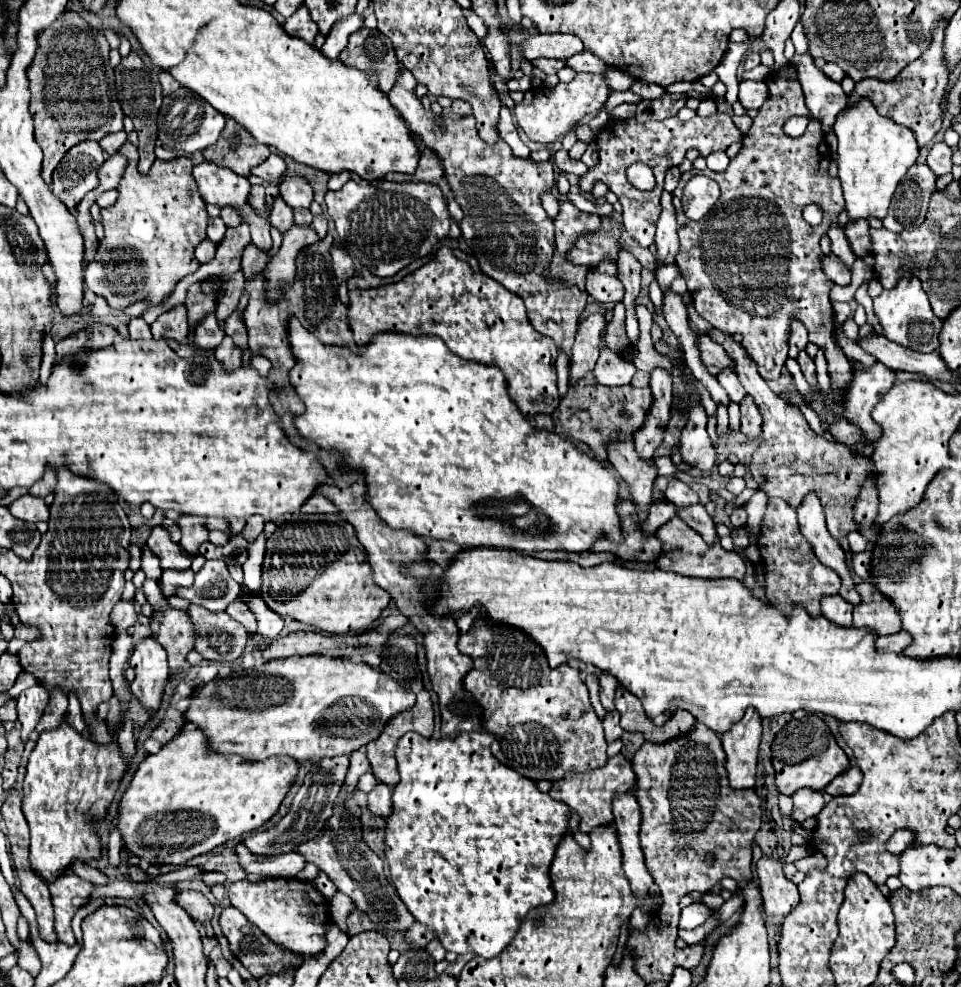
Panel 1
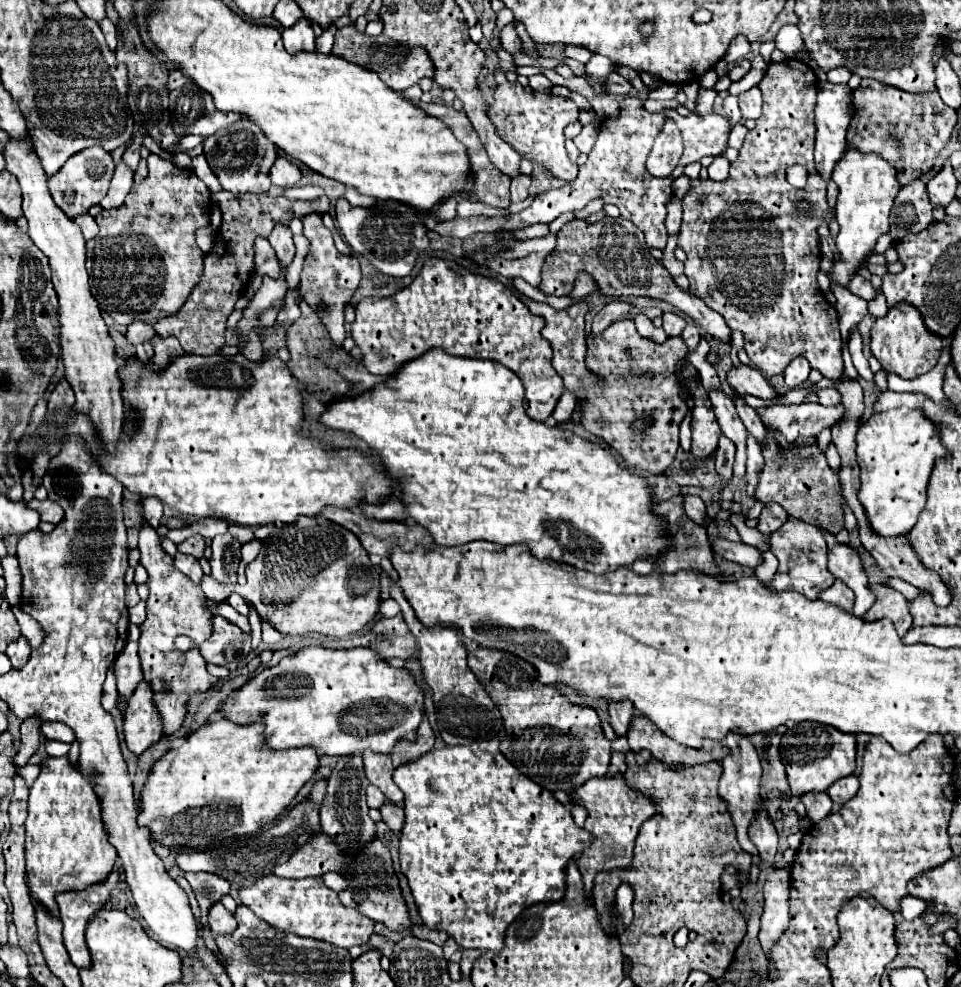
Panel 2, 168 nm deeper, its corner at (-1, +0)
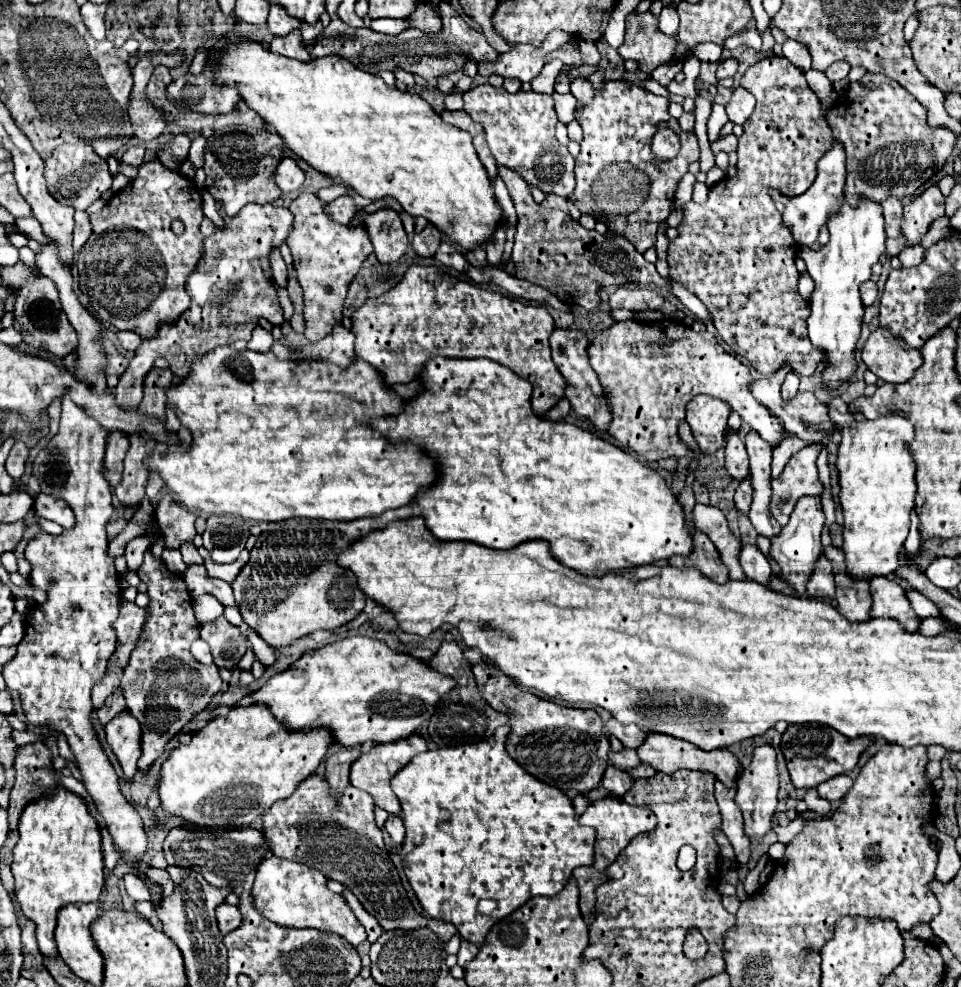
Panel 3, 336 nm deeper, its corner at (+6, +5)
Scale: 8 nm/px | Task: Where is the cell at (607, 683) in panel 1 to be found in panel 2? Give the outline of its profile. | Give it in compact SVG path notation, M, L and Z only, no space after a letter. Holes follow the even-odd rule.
M619 701L619 703L609 703L609 717L611 717L611 727L619 737L625 737L631 721L635 717L635 709L631 701Z

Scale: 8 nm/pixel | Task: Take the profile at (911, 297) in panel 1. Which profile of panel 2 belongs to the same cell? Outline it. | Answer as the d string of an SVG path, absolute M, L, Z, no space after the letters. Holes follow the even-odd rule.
M899 303L881 319L875 321L871 329L871 353L881 363L883 371L897 373L901 379L915 379L937 365L943 349L943 339L929 333L923 325L921 313L907 303Z

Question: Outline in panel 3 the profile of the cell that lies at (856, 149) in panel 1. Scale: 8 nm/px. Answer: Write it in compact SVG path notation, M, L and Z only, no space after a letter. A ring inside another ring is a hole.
M840 196L838 202L840 208L828 218L830 242L820 250L800 250L800 258L806 262L808 274L816 282L810 298L812 314L808 318L808 336L812 344L816 344L816 348L822 348L826 352L826 362L830 366L824 370L824 382L828 384L828 388L838 388L840 382L848 380L856 370L854 350L864 316L858 286L872 276L872 264L876 264L878 258L884 254L886 240L880 202L864 196L858 198L856 206L850 206L846 196Z

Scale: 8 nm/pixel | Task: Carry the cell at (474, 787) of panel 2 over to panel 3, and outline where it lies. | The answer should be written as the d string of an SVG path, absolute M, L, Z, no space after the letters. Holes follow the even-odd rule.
M490 736L486 740L480 740L476 744L460 744L460 746L446 746L446 748L438 748L438 750L428 750L428 752L422 752L418 756L414 756L406 768L402 768L396 776L392 776L390 780L390 786L394 790L394 794L398 796L400 800L400 806L402 806L402 820L404 820L404 826L406 826L406 838L404 838L404 844L402 844L402 850L400 850L400 856L404 860L404 872L408 876L408 882L420 902L420 906L424 908L424 912L430 916L430 918L438 918L438 920L444 920L444 922L450 922L456 926L458 934L480 946L488 934L488 930L498 922L502 920L504 916L508 916L510 912L514 912L516 908L520 908L528 898L532 896L554 896L558 894L568 878L572 876L572 870L576 866L584 866L584 864L592 864L594 860L594 844L596 840L596 831L589 826L580 826L578 820L576 820L576 814L574 814L574 808L572 808L572 802L570 798L560 792L558 788L552 788L548 784L540 784L540 780L536 780L534 776L528 776L528 772L524 772L508 754L506 754L506 748L504 748L504 736ZM482 898L492 898L496 900L498 908L490 914L490 916L484 916L476 910L476 902L482 900Z

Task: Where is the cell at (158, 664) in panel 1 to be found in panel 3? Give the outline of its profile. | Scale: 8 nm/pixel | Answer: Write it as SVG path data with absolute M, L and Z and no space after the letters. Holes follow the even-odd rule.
M128 710L116 714L116 718L106 724L106 740L120 760L126 778L132 778L142 752L142 734L138 720Z

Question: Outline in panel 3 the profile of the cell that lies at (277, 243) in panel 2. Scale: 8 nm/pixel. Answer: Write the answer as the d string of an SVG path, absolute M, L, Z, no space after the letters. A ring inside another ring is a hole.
M272 248L272 254L268 256L270 260L270 268L272 268L272 276L276 280L276 284L280 286L286 286L286 278L288 278L288 272L286 272L286 264L282 260L282 254L278 248Z

